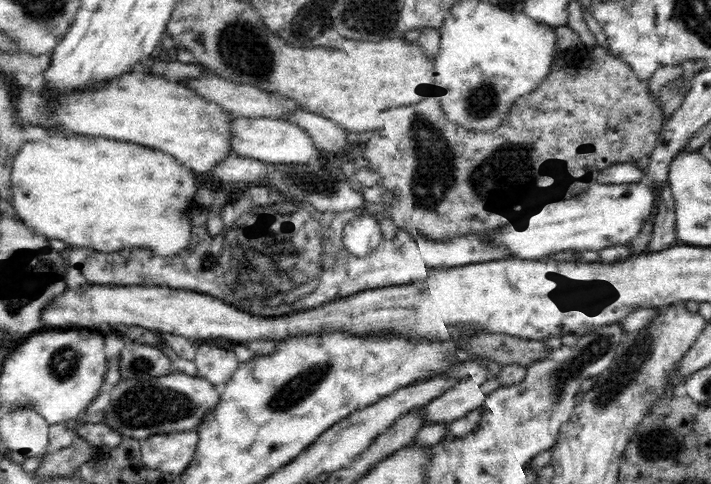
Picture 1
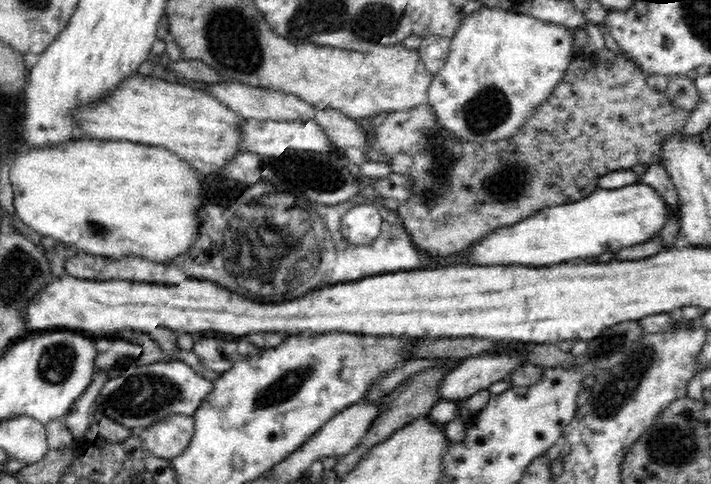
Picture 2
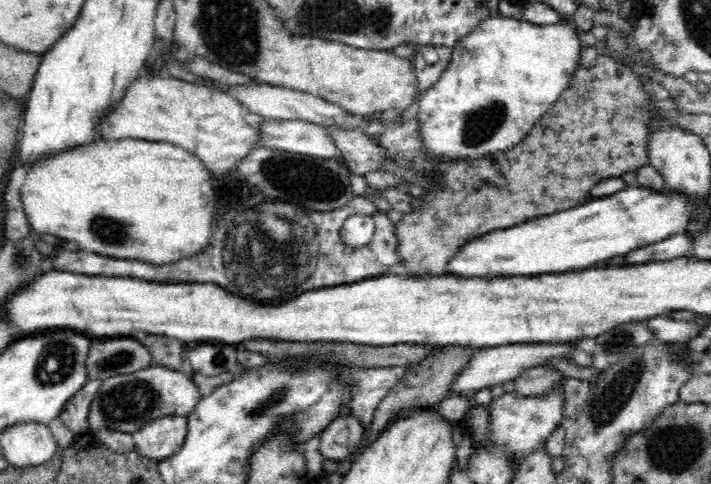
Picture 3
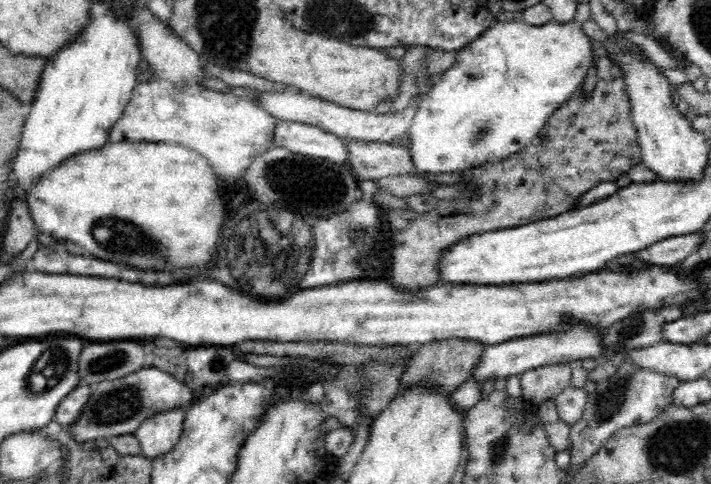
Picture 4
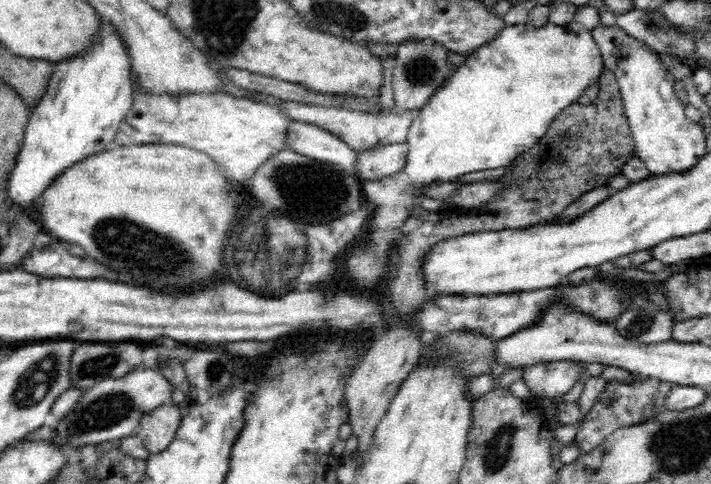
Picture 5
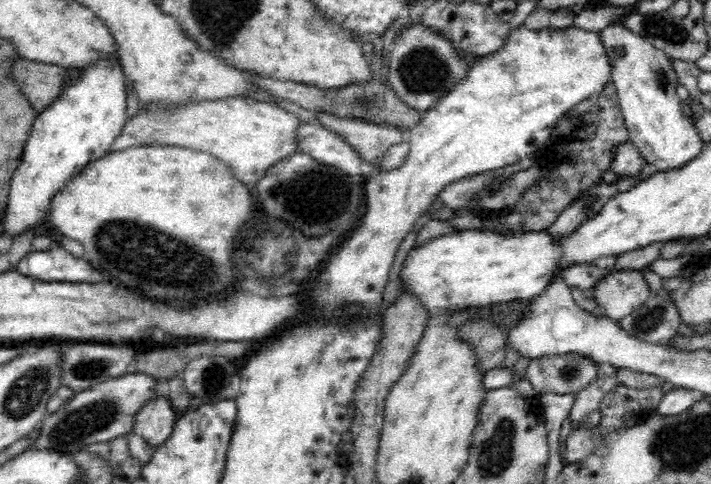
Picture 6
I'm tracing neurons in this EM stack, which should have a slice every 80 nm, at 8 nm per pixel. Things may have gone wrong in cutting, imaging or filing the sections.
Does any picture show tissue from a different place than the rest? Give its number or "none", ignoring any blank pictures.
none

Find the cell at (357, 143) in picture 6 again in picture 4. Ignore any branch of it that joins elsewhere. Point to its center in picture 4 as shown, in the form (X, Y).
(352, 126)

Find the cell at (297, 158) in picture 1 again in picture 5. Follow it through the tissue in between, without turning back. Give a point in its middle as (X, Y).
(312, 141)

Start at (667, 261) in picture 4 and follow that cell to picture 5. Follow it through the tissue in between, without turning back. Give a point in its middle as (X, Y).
(688, 248)

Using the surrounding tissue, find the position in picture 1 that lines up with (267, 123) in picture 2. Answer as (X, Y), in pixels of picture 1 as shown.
(273, 125)

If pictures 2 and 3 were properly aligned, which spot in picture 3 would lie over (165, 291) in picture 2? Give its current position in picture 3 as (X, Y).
(168, 286)

